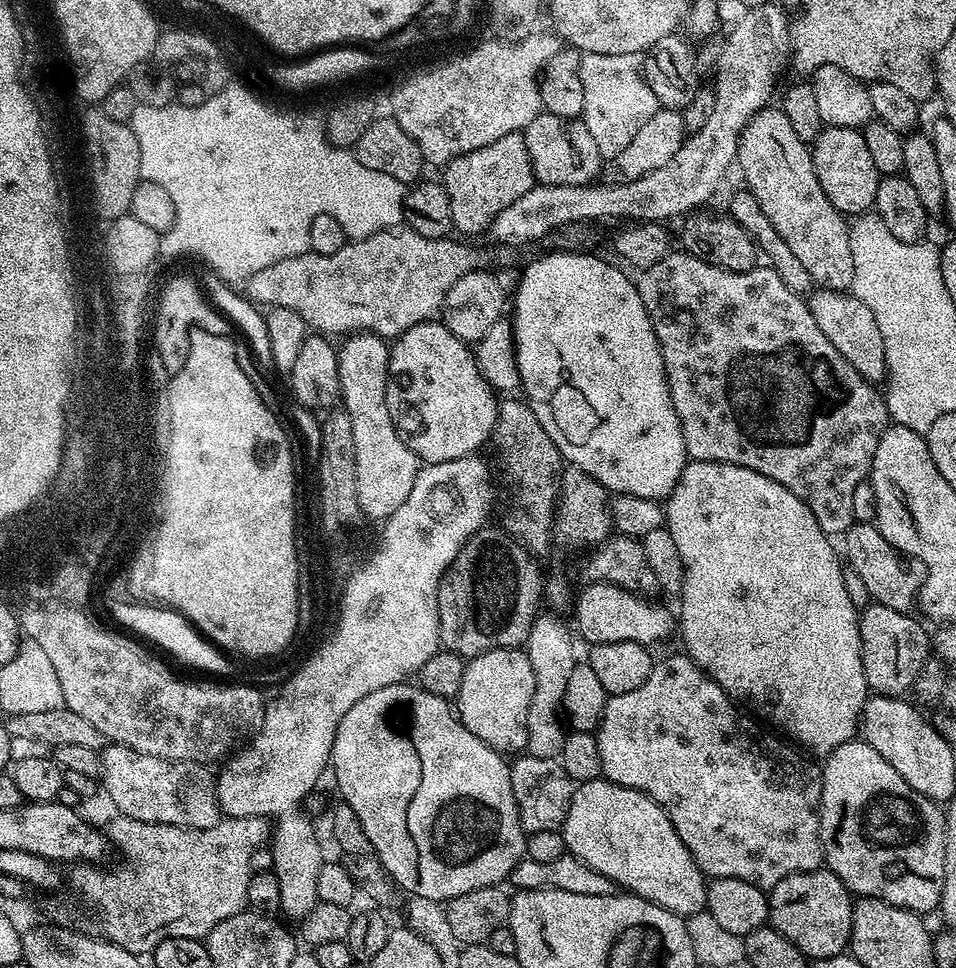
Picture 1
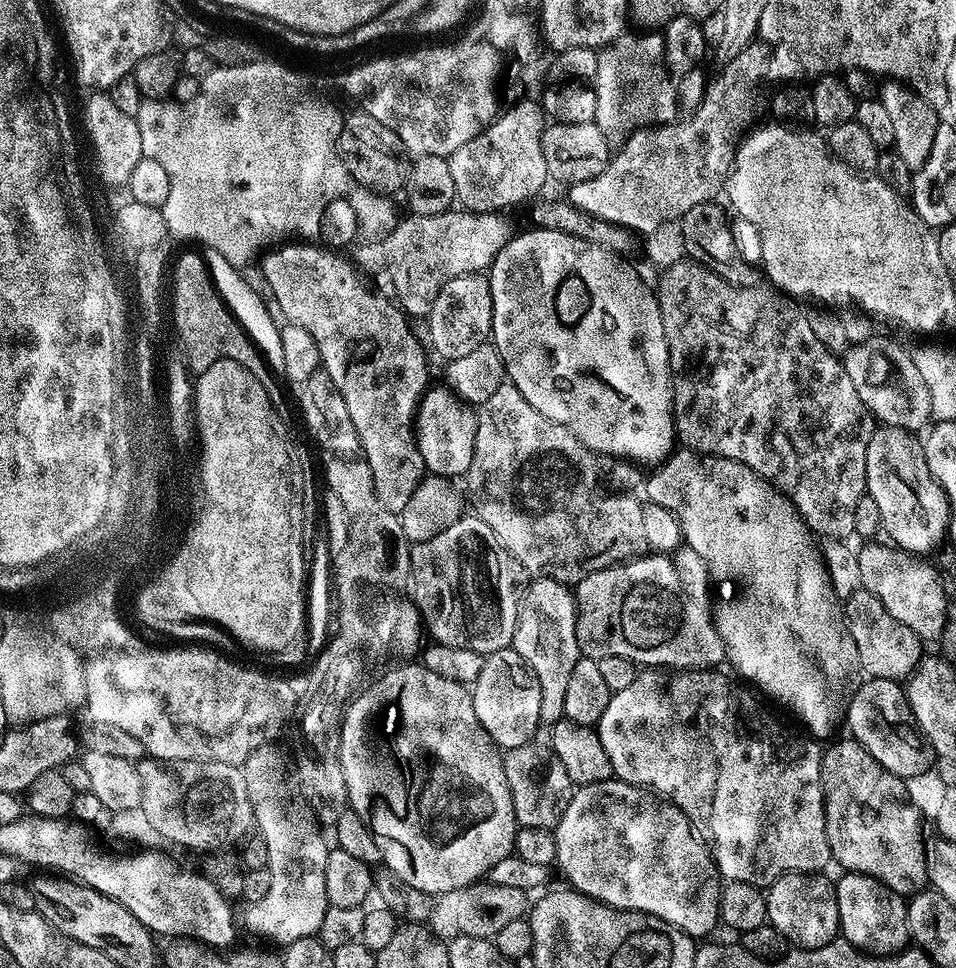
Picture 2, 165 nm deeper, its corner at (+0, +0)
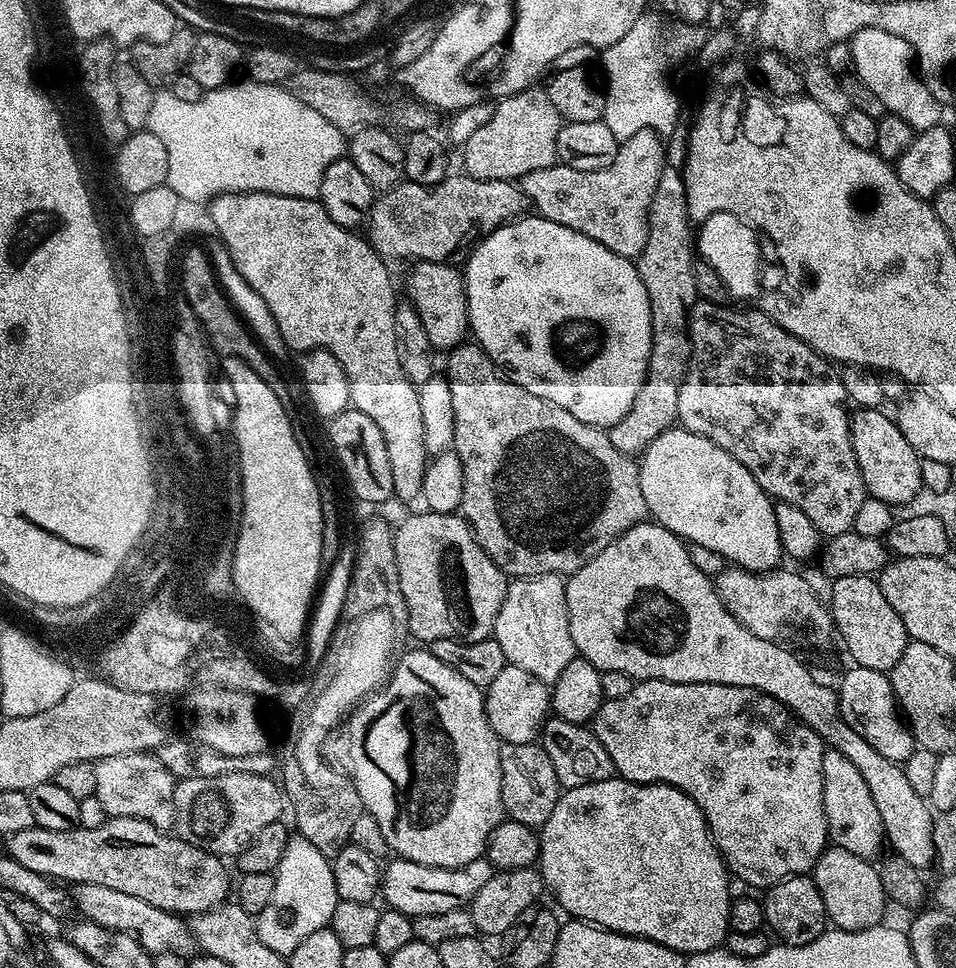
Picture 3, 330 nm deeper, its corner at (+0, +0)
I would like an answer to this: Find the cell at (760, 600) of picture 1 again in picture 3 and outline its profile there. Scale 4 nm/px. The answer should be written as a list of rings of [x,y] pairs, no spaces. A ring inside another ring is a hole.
[[[673,426],[658,434],[654,442],[639,457],[642,498],[646,498],[651,519],[668,528],[675,536],[688,544],[707,546],[714,550],[729,565],[744,568],[748,572],[763,574],[773,571],[782,560],[777,523],[774,522],[774,501],[754,482],[754,474],[738,462],[722,446],[714,446],[710,438]]]

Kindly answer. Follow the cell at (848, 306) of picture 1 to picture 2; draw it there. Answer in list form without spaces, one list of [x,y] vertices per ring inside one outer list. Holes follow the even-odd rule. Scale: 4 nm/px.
[[[872,336],[861,344],[853,343],[843,353],[842,363],[846,374],[850,374],[850,382],[854,382],[858,390],[858,398],[862,398],[872,417],[881,425],[905,428],[913,434],[923,433],[929,427],[933,419],[930,390],[926,390],[926,382],[922,382],[922,374],[918,374],[909,349],[899,348],[884,336]]]

